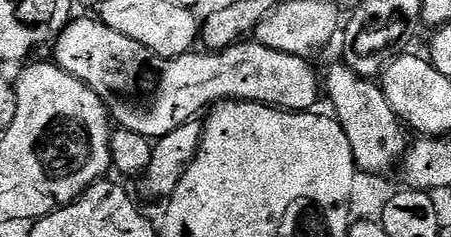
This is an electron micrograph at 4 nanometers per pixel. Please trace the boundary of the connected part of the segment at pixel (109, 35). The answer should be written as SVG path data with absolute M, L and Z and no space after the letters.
M80 16L69 21L68 26L56 36L50 49L56 56L53 57L55 64L74 75L74 79L86 83L86 87L90 87L100 96L119 128L133 131L149 141L160 140L221 101L258 102L285 112L309 112L316 107L318 97L321 98L322 83L319 72L314 71L307 58L274 51L255 41L243 41L217 52L193 51L178 57L158 57L153 54L152 49L122 35L122 31L114 31L114 27L106 27L106 23L95 16Z

